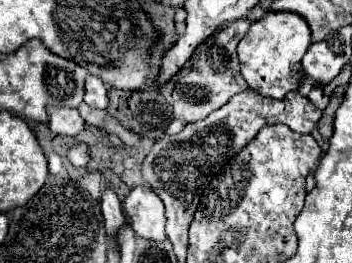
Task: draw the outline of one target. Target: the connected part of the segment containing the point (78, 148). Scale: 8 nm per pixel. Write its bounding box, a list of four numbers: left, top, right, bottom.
[68,143,90,167]

